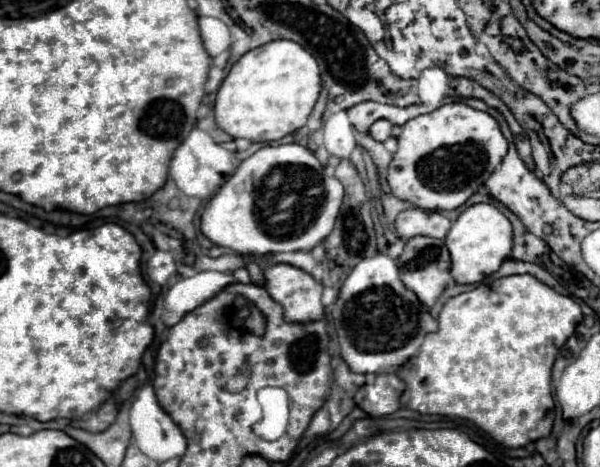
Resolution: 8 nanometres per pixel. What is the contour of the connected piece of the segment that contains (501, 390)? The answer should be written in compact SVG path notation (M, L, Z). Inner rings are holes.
M531 274L499 278L491 286L481 284L475 290L453 296L437 318L439 330L425 336L419 356L395 370L405 382L401 404L421 414L471 420L507 448L521 448L545 438L551 432L555 408L551 396L551 368L559 348L575 332L575 326L581 320L581 308L573 298L557 294Z

